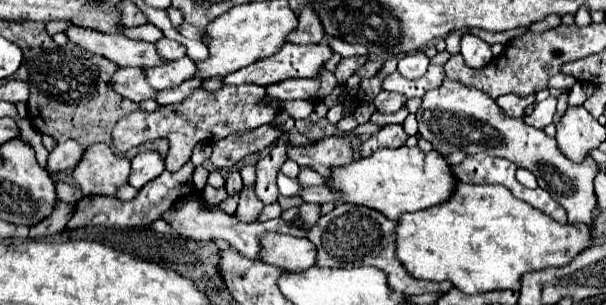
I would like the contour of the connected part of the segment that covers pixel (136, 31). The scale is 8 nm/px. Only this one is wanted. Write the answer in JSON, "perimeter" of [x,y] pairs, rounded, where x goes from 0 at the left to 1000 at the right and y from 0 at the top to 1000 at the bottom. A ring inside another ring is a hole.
{"perimeter":[[[249,75],[233,82],[233,89],[216,89],[210,102],[203,102],[203,115],[216,121],[216,128],[233,128],[233,134],[246,134],[246,141],[259,141],[269,121],[269,102]]]}

